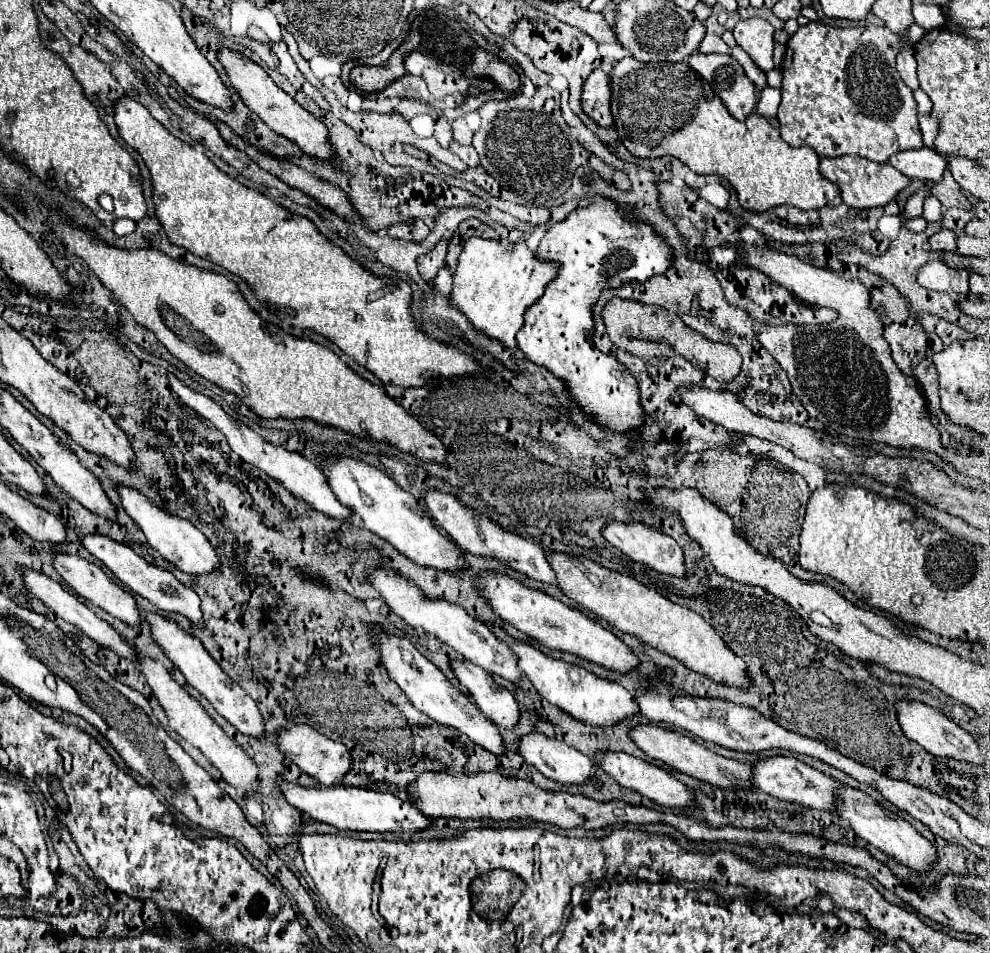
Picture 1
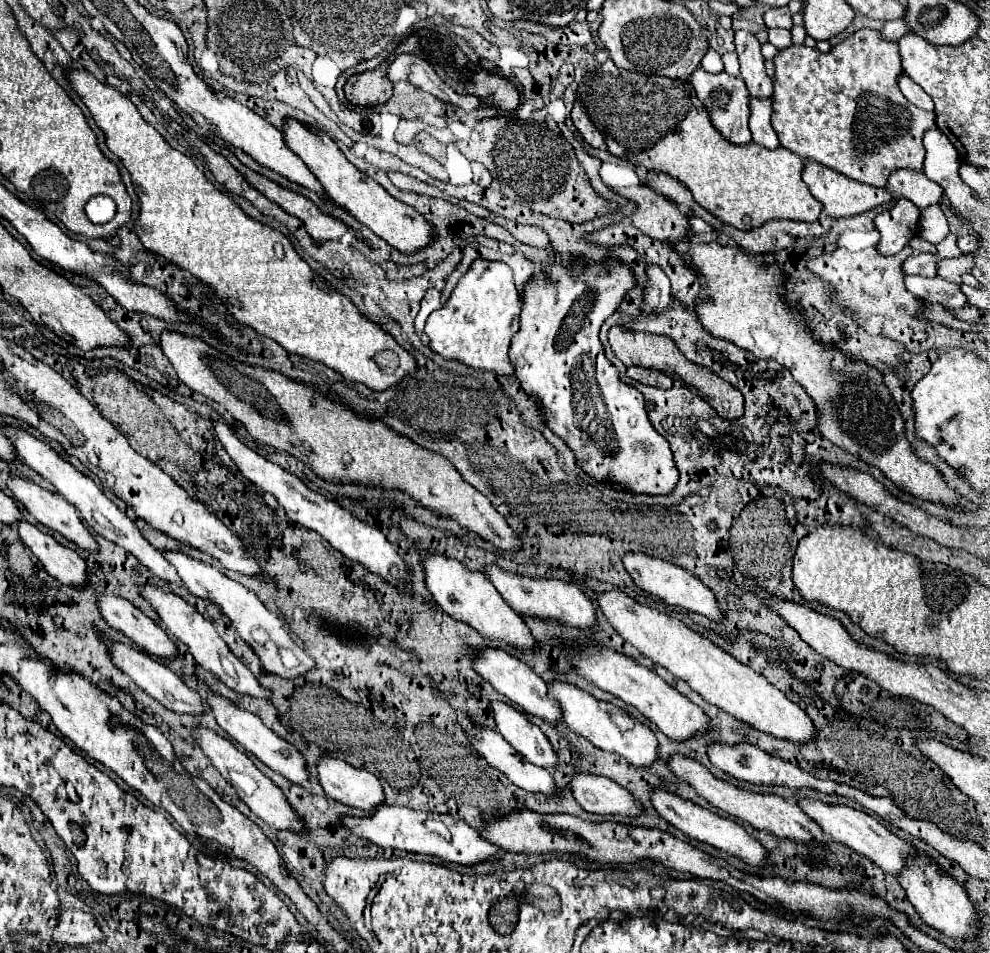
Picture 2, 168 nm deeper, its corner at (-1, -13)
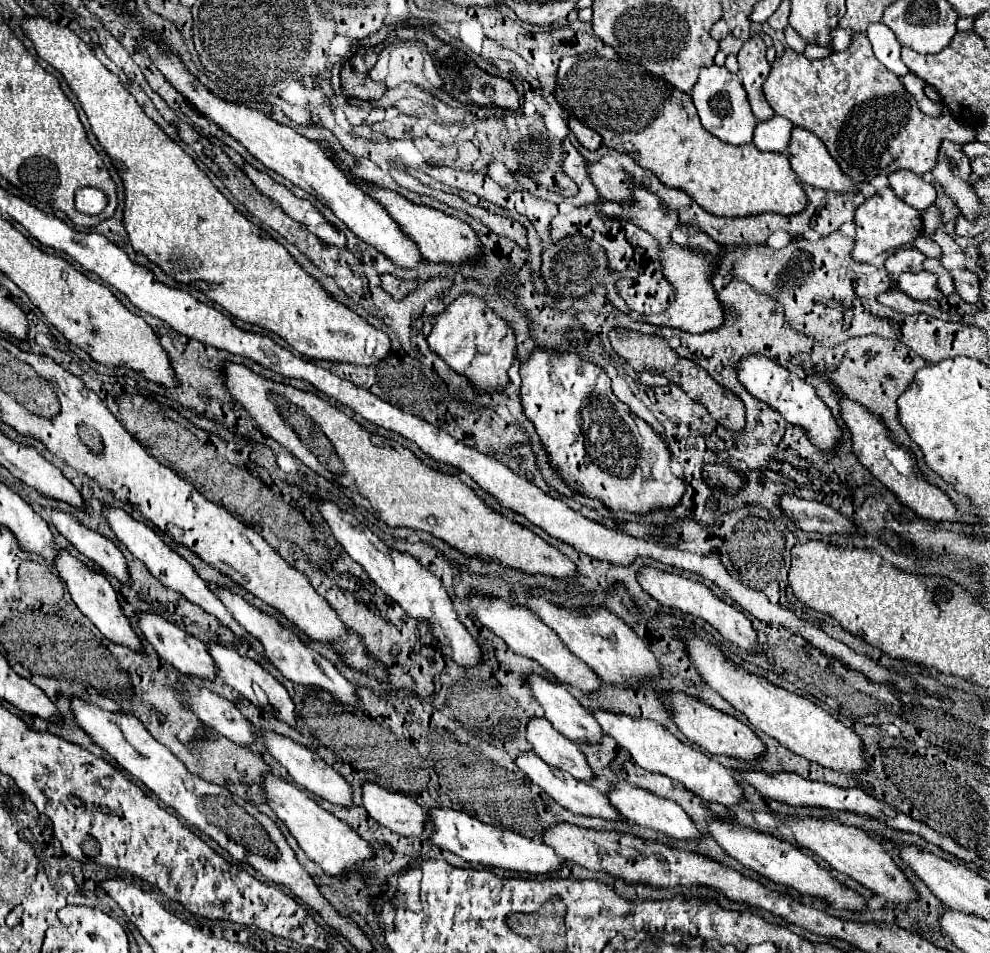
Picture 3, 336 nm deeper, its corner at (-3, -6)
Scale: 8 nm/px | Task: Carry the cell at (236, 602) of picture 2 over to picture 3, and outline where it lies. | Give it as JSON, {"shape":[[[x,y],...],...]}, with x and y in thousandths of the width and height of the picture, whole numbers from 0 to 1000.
{"shape":[[[211,612],[211,616],[213,616],[213,620],[217,620],[217,624],[221,624],[223,633],[227,633],[227,637],[233,639],[235,650],[237,650],[252,666],[256,666],[256,671],[260,671],[260,673],[266,677],[270,692],[272,692],[292,715],[328,723],[328,725],[336,727],[344,738],[361,740],[359,721],[340,704],[340,700],[338,700],[332,692],[328,692],[326,687],[322,687],[320,683],[316,683],[310,675],[306,675],[298,662],[294,662],[292,658],[284,656],[278,647],[262,641],[258,635],[254,635],[254,633],[252,633],[247,626],[243,626],[241,622],[235,622],[235,620],[231,620],[231,618],[227,618],[227,616],[221,616],[221,614],[217,614],[217,612]]]}

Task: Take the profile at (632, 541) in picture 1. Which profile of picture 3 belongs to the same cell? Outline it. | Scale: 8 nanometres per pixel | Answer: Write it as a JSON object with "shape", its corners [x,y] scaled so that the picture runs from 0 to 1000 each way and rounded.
{"shape":[[[649,595],[649,597],[643,601],[643,610],[645,610],[645,614],[647,614],[658,626],[662,626],[666,633],[676,635],[676,637],[684,637],[684,639],[688,639],[690,643],[696,643],[696,645],[702,645],[702,647],[714,652],[714,654],[720,656],[732,671],[736,671],[738,675],[746,677],[748,681],[753,681],[753,683],[757,683],[757,685],[763,685],[763,683],[765,683],[765,668],[763,668],[761,658],[759,658],[759,652],[753,647],[753,643],[746,641],[746,639],[740,637],[740,635],[730,633],[714,614],[696,610],[696,608],[684,603],[684,601],[674,601],[674,599],[662,597],[662,595]]]}

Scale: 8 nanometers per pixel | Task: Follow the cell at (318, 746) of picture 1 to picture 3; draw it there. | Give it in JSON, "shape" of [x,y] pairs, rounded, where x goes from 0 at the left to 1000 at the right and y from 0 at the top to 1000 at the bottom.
{"shape":[[[365,820],[365,830],[367,847],[381,864],[409,878],[423,878],[427,874],[429,847],[423,847],[411,834],[391,830],[377,820]]]}

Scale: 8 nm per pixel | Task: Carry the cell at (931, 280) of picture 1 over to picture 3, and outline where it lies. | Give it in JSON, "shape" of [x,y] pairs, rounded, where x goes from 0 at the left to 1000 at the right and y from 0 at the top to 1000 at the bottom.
{"shape":[[[938,284],[908,289],[906,291],[906,303],[916,307],[924,316],[942,316],[942,314],[953,314],[955,312],[948,305],[944,289],[940,289]]]}

